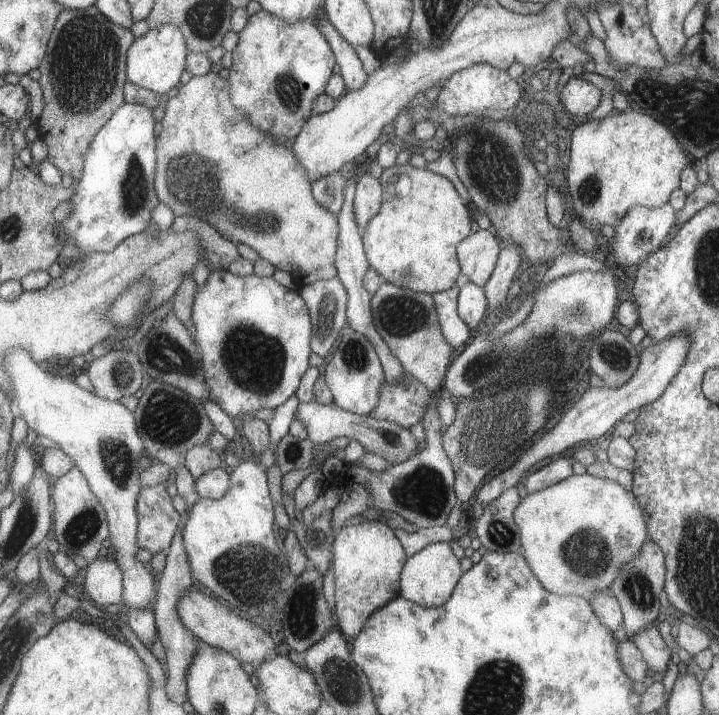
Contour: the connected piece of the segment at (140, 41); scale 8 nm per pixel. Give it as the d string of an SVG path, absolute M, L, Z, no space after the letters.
M166 24L150 28L143 36L134 38L134 42L127 49L126 82L162 95L177 84L177 78L186 67L187 53L186 39L177 26Z

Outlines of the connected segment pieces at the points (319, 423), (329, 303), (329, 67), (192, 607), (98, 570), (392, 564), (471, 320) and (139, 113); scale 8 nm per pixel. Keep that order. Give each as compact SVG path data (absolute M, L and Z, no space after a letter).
M312 398L305 404L297 404L297 408L295 408L293 416L295 420L299 420L299 422L301 422L301 424L305 427L305 430L307 431L307 439L311 441L312 451L315 452L315 458L317 458L317 460L321 460L321 456L317 456L317 448L319 448L319 446L323 446L325 442L329 442L329 440L333 440L338 436L345 436L345 438L348 438L349 441L355 440L356 442L359 442L364 449L364 452L383 458L389 463L389 465L403 462L404 460L411 458L413 454L417 454L417 442L409 430L405 427L399 426L394 422L389 422L388 420L375 420L374 418L369 418L367 415L356 415L341 410L341 408L336 407L333 403L317 404L315 399Z
M337 276L302 285L298 287L297 291L307 310L309 310L309 316L311 316L309 348L311 348L313 354L326 359L337 338L342 333L341 327L346 322L347 291Z
M261 9L248 17L245 26L238 32L237 45L231 51L231 66L229 66L229 74L227 74L231 104L235 106L235 110L239 110L239 112L247 118L247 122L249 122L251 126L257 126L259 132L271 134L271 136L275 136L276 140L283 142L285 140L293 140L293 138L302 132L302 126L313 115L311 106L314 106L315 97L318 97L319 94L324 92L325 86L330 80L329 76L333 74L333 64L336 63L335 60L333 60L333 53L334 52L331 52L330 43L326 41L326 37L318 27L311 24L309 20L297 20L297 22L293 22L293 24L287 24L285 20L275 18L273 14L267 14L267 11Z
M190 587L179 598L175 610L177 610L177 616L179 616L179 620L185 625L185 628L190 630L201 642L231 654L239 662L247 662L247 664L253 662L254 664L259 660L267 660L271 650L273 650L271 638L259 626L255 626L255 624L247 622L245 618L237 616L233 609L229 610L227 606L217 602L217 599L203 596L203 594L205 592Z
M100 556L86 564L82 592L84 597L100 609L105 606L122 605L122 570L110 556Z
M359 518L346 523L334 534L331 552L334 578L332 616L336 628L350 641L362 630L371 614L397 598L399 570L406 564L405 552L385 523Z
M468 281L459 288L457 312L468 327L475 328L479 324L485 309L487 309L487 299L482 287Z
M123 103L95 133L83 161L83 174L68 198L71 212L60 222L62 239L73 242L83 255L111 252L125 238L146 229L151 210L157 204L153 188L155 134L151 108Z

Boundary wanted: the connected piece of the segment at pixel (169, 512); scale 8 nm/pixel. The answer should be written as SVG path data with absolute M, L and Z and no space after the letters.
M166 484L143 486L139 489L135 505L138 548L145 548L152 555L168 549L180 520L180 514L171 505L165 487Z

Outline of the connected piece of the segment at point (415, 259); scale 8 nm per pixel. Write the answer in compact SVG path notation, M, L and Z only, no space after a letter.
M407 163L384 168L379 176L382 186L382 204L379 212L365 225L362 231L362 248L369 267L380 274L387 283L418 293L434 293L447 290L458 280L461 267L457 248L469 232L469 214L447 178Z

